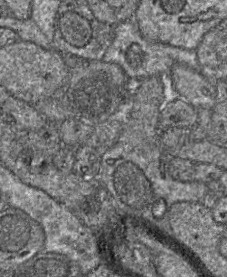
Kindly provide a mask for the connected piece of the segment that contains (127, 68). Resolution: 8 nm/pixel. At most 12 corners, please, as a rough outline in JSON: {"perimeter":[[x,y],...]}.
{"perimeter":[[133,17],[102,61],[131,81],[199,70],[196,51],[144,39]]}

